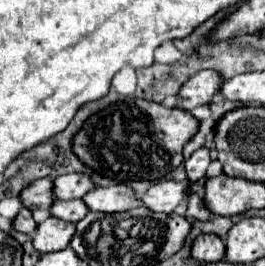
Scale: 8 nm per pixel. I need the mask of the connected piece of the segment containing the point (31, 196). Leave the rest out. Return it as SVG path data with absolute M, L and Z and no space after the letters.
M45 176L45 178L35 180L33 184L29 184L21 192L21 200L23 200L23 206L27 206L29 210L35 210L35 208L49 210L53 206L53 202L55 202L53 176Z

